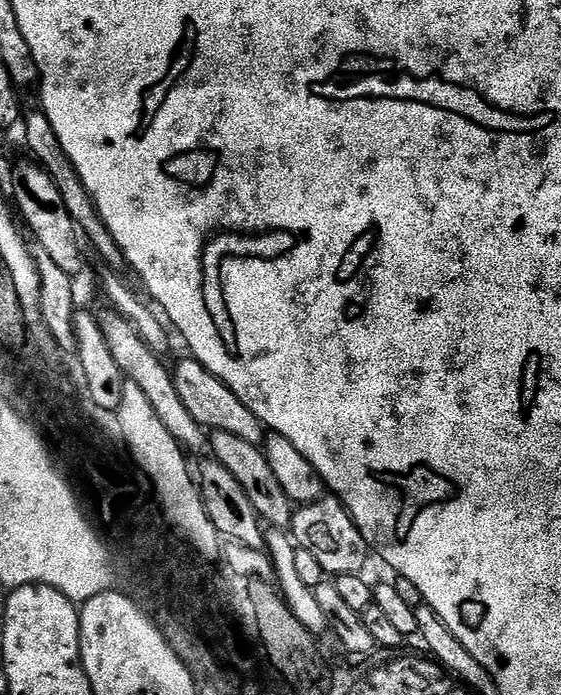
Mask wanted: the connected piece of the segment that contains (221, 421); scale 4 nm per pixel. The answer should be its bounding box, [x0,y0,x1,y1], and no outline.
[171,359,266,445]

